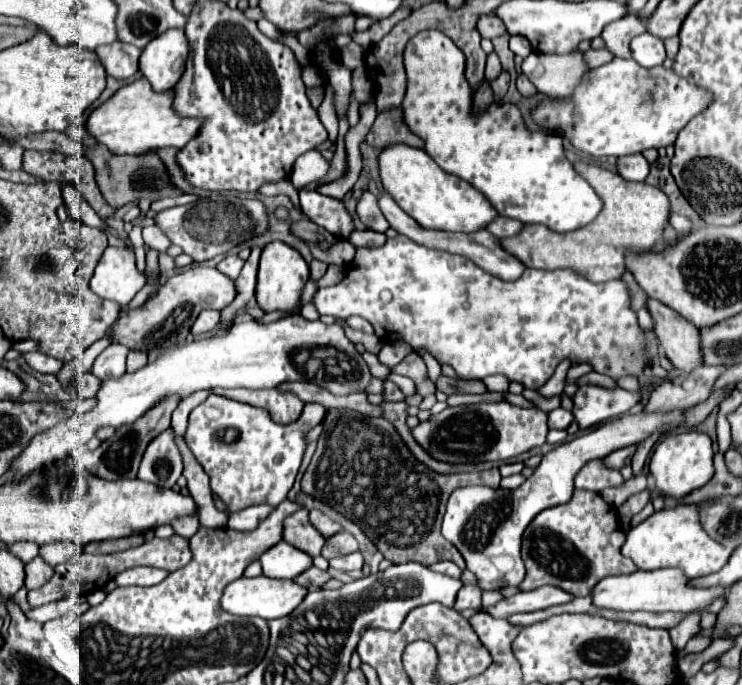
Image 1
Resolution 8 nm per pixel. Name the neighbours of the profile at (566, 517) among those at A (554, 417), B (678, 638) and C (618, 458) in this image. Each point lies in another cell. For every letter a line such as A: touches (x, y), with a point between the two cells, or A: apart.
A: apart
B: apart
C: apart

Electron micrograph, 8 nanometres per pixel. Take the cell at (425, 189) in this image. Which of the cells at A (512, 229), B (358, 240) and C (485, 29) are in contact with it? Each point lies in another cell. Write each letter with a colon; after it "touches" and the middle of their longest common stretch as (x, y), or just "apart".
A: touches (491, 222)
B: apart
C: apart

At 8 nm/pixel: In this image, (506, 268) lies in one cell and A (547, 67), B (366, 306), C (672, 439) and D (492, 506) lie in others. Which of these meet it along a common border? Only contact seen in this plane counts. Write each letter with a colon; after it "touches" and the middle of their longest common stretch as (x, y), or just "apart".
A: apart
B: touches (463, 256)
C: apart
D: apart

